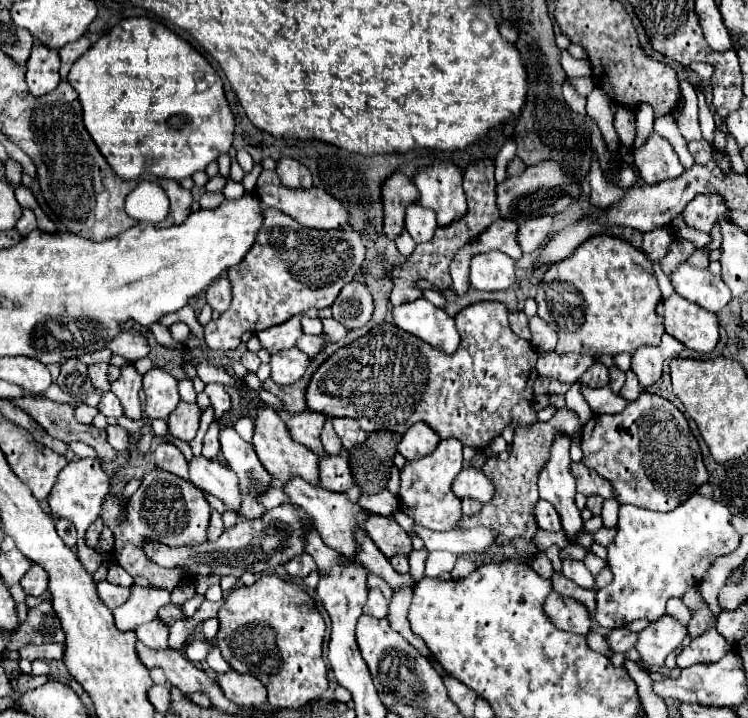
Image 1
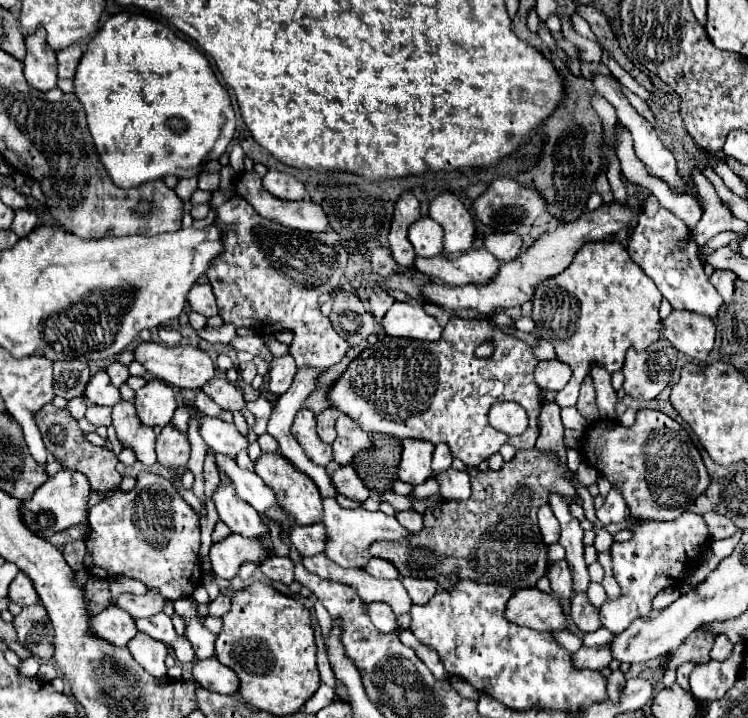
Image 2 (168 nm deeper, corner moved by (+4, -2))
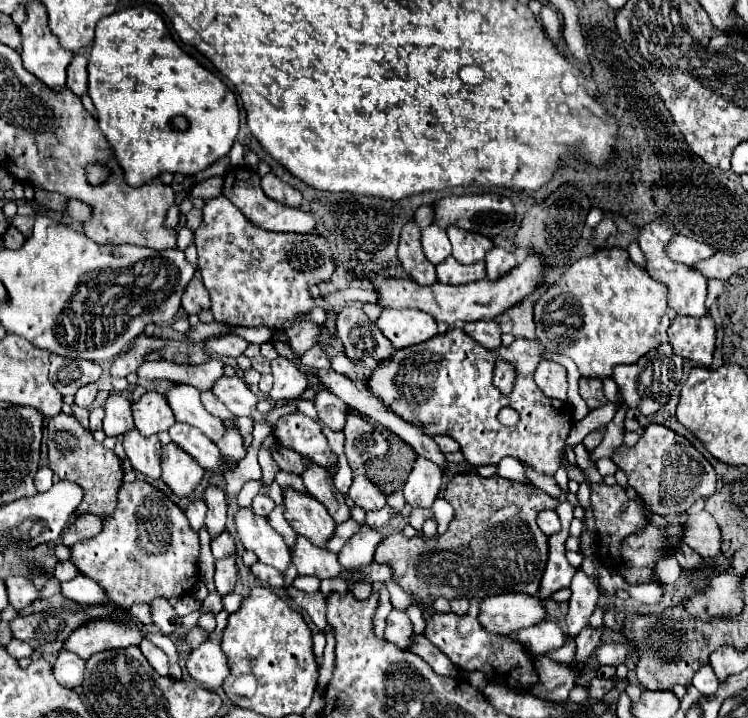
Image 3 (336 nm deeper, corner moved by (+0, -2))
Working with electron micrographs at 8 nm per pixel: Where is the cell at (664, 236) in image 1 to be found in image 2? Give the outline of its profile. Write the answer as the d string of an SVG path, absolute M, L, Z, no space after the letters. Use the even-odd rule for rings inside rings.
M653 195L651 201L647 201L647 205L643 207L643 213L639 215L637 227L629 237L627 251L631 259L645 271L645 275L655 281L657 289L673 305L673 309L687 309L707 317L717 315L723 299L705 275L701 261L697 259L697 243L691 237L691 231L687 229L687 225L683 225L679 217L675 217L669 209L661 207Z

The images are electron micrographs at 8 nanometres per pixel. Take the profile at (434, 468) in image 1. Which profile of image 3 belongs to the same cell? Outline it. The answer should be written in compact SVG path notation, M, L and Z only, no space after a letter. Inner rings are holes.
M435 435L433 439L435 439L435 443L439 445L439 449L441 449L443 453L455 453L455 451L459 451L459 443L457 443L453 437L447 437L447 435Z

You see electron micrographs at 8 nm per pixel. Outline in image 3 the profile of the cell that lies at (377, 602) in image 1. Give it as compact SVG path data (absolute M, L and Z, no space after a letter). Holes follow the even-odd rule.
M397 609L391 611L391 615L387 617L385 639L393 641L393 643L403 641L403 647L399 647L399 649L411 651L411 647L413 647L413 625L411 625L405 611L397 611Z

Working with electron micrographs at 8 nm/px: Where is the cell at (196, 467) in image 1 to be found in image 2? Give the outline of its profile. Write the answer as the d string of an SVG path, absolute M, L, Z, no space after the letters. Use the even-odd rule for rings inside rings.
M231 481L219 483L219 487L213 491L211 501L215 503L219 519L233 531L243 537L261 537L269 549L273 549L273 543L269 539L269 531L261 521L261 515L251 509L243 499L237 497L235 485Z

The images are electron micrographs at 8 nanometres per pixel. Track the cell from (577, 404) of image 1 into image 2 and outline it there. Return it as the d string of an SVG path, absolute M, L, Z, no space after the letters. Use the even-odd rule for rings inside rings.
M615 241L583 245L563 273L545 279L535 289L531 317L537 331L545 341L553 343L557 357L573 369L573 379L555 397L559 407L577 405L583 377L591 365L603 365L609 373L619 371L629 347L643 351L661 337L661 299L655 283Z

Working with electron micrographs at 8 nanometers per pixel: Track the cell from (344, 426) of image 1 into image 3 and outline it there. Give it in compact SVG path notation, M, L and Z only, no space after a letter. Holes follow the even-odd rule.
M347 415L345 423L345 455L353 469L353 473L363 473L363 467L369 459L381 457L389 451L389 441L381 435L381 431L363 419L361 415Z

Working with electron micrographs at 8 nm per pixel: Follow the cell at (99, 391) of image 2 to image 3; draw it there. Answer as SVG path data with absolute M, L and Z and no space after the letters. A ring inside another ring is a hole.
M111 395L105 403L105 421L103 431L107 437L119 437L131 431L133 417L131 417L131 403L121 395Z

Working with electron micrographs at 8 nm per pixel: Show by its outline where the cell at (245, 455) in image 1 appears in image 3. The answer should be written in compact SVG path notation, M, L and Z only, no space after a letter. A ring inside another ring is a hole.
M173 385L171 389L167 389L165 393L175 419L187 425L193 425L197 429L201 429L211 441L219 441L221 435L225 433L223 421L213 417L199 399L199 391L195 387L189 385Z

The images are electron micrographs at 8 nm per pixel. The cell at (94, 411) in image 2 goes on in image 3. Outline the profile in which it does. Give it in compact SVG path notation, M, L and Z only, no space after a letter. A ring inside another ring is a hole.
M103 407L91 409L91 413L89 413L89 431L97 431L97 429L101 429L101 425L103 425L103 417L105 417Z

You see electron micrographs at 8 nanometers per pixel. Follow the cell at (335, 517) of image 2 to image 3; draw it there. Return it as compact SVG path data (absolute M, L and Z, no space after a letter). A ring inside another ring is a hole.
M361 527L345 547L339 551L339 565L345 569L357 569L373 561L373 553L381 541L381 533L371 527Z

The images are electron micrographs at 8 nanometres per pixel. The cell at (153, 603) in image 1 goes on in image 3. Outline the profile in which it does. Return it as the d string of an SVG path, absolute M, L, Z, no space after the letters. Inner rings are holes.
M95 619L75 629L75 633L71 633L71 637L65 641L63 649L87 661L99 651L139 645L141 639L143 635L139 629L125 629L121 623L111 619Z

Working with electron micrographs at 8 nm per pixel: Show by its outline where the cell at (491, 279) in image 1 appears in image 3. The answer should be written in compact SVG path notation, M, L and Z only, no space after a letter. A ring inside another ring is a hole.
M449 257L437 265L437 279L447 285L465 285L473 281L481 281L485 277L485 263L479 265L463 265L457 259Z

